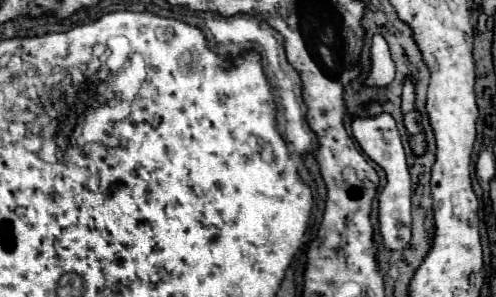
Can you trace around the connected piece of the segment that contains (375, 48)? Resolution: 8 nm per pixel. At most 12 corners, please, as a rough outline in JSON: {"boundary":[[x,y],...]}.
{"boundary":[[381,35],[371,41],[371,73],[367,85],[395,79],[395,63]]}

